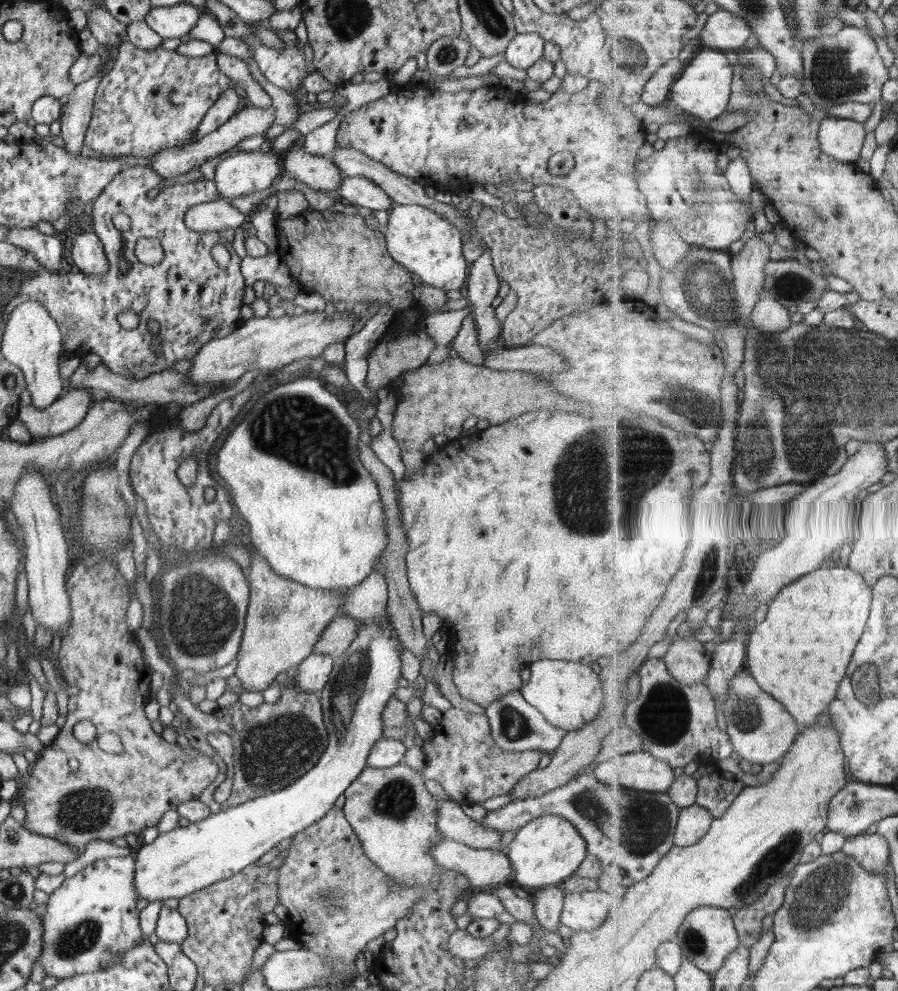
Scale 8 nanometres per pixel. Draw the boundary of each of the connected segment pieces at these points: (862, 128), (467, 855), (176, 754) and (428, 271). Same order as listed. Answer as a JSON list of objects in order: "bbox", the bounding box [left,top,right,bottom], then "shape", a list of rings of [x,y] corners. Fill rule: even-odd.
[{"bbox":[820,116,869,163],"shape":[[[821,116],[820,140],[833,158],[849,163],[864,162],[864,146],[869,135],[865,122],[851,118]]]},{"bbox":[430,838,513,892],"shape":[[[443,838],[430,855],[436,864],[466,875],[472,890],[489,892],[496,885],[513,882],[510,859],[501,851],[474,849]]]},{"bbox":[21,553,220,856],"shape":[[[92,553],[90,556],[86,556],[86,558],[84,558],[82,562],[72,570],[72,574],[68,576],[65,585],[71,604],[71,621],[69,622],[65,635],[61,639],[61,648],[55,663],[58,672],[60,672],[62,678],[64,678],[64,685],[78,686],[78,692],[76,691],[75,694],[69,696],[68,717],[66,718],[66,723],[59,728],[58,736],[56,736],[52,744],[49,744],[43,751],[41,751],[39,759],[31,765],[30,778],[26,784],[26,790],[24,790],[21,799],[22,802],[24,802],[24,810],[26,812],[26,818],[24,819],[23,824],[25,826],[24,830],[28,830],[28,832],[32,832],[32,834],[40,834],[40,836],[54,838],[54,840],[58,840],[58,842],[62,842],[62,844],[68,844],[68,846],[76,848],[78,856],[81,856],[86,850],[86,845],[91,840],[102,840],[111,843],[115,838],[125,837],[130,833],[137,836],[140,832],[144,831],[147,826],[157,825],[164,814],[169,810],[176,810],[178,805],[192,801],[193,799],[198,799],[203,790],[206,790],[206,788],[216,780],[216,777],[220,772],[217,764],[203,752],[197,751],[192,747],[181,748],[178,743],[167,742],[162,735],[158,735],[152,729],[151,721],[146,717],[146,713],[144,713],[144,706],[147,704],[148,700],[150,700],[150,678],[153,674],[153,670],[144,663],[141,649],[138,647],[134,632],[128,631],[128,625],[126,625],[126,608],[128,608],[128,602],[130,602],[130,592],[128,592],[128,586],[126,586],[126,579],[124,579],[119,572],[117,564],[108,559],[102,558],[102,554],[100,556],[100,553]],[[80,720],[90,720],[98,732],[96,738],[88,744],[78,741],[72,733],[72,728],[74,728]],[[105,732],[114,732],[114,736],[118,736],[120,744],[124,746],[122,752],[114,752],[114,754],[111,754],[100,748],[100,744],[98,744],[98,741],[96,740],[100,738],[100,734],[104,734]],[[70,758],[76,758],[80,763],[76,772],[71,771],[71,768],[69,767],[68,760],[70,760]]]},{"bbox":[383,204,469,292],"shape":[[[396,204],[388,210],[388,213],[388,225],[383,235],[385,236],[390,256],[404,266],[405,269],[408,269],[411,273],[414,272],[424,285],[428,284],[434,289],[440,288],[440,290],[446,292],[459,290],[465,284],[464,281],[466,276],[468,276],[469,265],[462,252],[465,239],[461,231],[438,212],[435,212],[435,210],[431,210],[426,206],[420,206],[419,204]]]}]

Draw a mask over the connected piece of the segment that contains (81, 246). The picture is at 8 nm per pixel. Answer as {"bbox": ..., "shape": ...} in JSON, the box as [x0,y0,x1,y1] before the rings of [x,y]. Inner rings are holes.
{"bbox":[71,230,110,278],"shape":[[[81,230],[74,233],[71,258],[76,268],[86,274],[95,274],[96,278],[106,274],[110,263],[105,257],[102,241],[97,234]]]}

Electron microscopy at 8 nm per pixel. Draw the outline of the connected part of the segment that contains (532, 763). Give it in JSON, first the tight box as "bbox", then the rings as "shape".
{"bbox":[420,707,543,804],"shape":[[[458,707],[443,712],[442,721],[432,728],[432,735],[422,746],[426,767],[420,773],[424,780],[435,780],[458,804],[481,804],[490,798],[508,795],[514,786],[538,770],[543,755],[537,750],[524,752],[500,748],[492,738],[486,714],[468,713]]]}

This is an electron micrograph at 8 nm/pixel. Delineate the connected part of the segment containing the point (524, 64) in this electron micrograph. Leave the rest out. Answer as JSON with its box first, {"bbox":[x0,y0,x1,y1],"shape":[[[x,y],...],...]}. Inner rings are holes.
{"bbox":[505,33,545,72],"shape":[[[536,33],[517,35],[508,43],[505,50],[505,61],[514,68],[526,72],[543,57],[545,40]]]}

